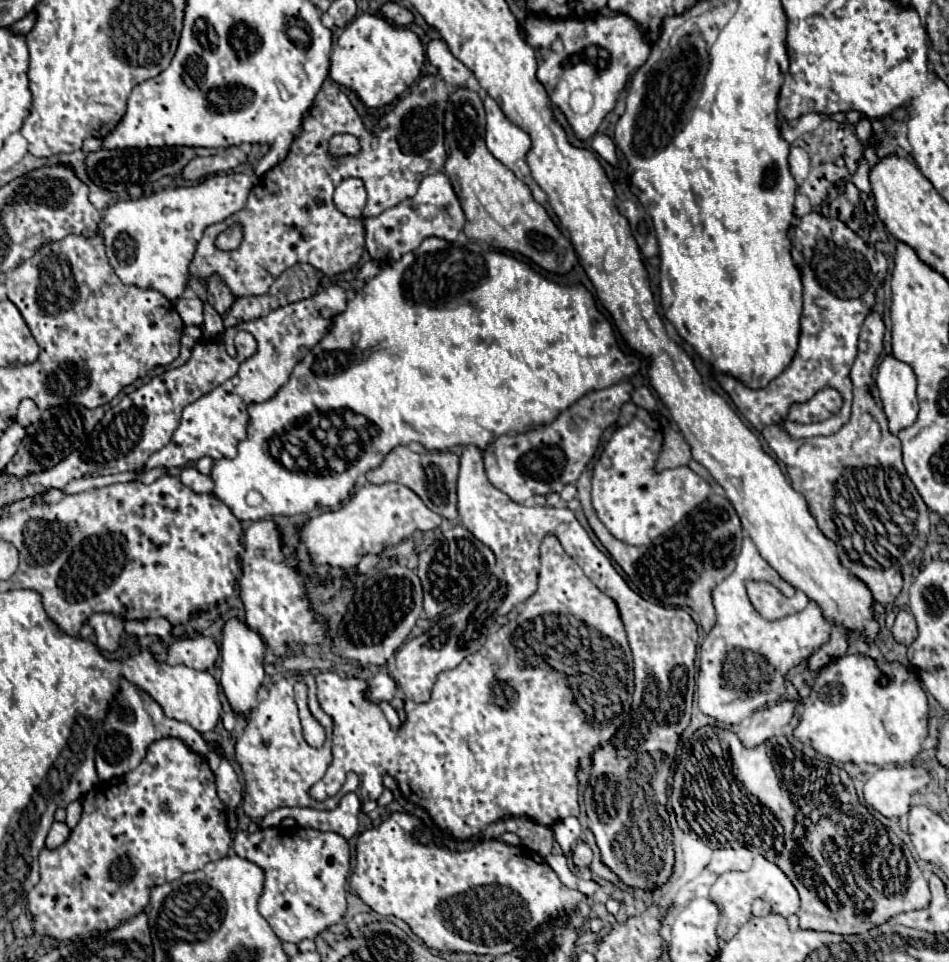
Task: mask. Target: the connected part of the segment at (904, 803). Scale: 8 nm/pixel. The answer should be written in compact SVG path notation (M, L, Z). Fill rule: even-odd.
M922 767L880 769L864 783L864 803L888 819L908 815L912 793L926 787L928 781L930 777Z

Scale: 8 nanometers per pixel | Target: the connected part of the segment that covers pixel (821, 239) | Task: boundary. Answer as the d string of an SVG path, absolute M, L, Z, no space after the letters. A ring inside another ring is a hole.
M812 211L796 225L790 225L788 239L792 243L792 259L800 271L804 285L804 311L800 325L800 343L792 363L774 377L762 389L750 389L740 379L716 373L714 379L730 395L738 411L752 423L754 429L762 431L768 425L782 423L784 431L792 439L834 435L850 419L852 405L852 381L850 369L856 359L858 331L866 315L876 303L876 289L884 283L888 273L888 261L874 245L868 245L858 233L848 229L838 219L828 219L818 211ZM832 387L836 389L844 405L840 413L828 419L828 423L794 423L788 421L788 411L794 403L808 401L816 391Z

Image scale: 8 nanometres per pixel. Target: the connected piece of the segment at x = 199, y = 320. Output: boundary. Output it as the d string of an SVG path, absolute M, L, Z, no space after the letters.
M180 297L180 299L176 299L174 307L176 307L176 311L180 313L180 317L182 317L182 321L186 325L202 325L204 323L204 317L202 317L202 301L198 297L194 297L194 299Z

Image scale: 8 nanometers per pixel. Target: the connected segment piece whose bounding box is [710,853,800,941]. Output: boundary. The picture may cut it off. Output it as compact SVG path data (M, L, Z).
M753 854L752 869L738 873L724 873L718 877L718 881L712 885L710 889L710 899L720 907L722 915L720 915L720 923L716 927L716 935L722 941L732 939L738 929L748 921L750 915L750 907L754 899L764 899L766 903L772 905L772 913L778 913L782 917L790 917L800 909L800 899L798 899L798 891L796 887L790 883L790 879L780 871L780 867L776 867L774 863L770 863L768 859L764 859L762 855Z

